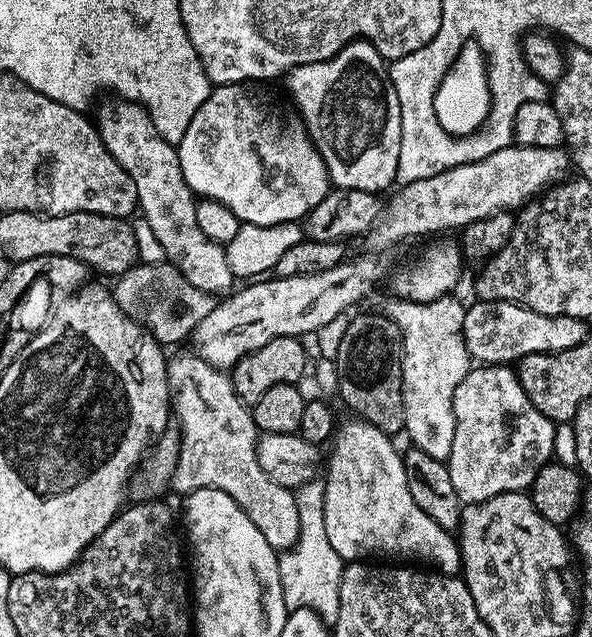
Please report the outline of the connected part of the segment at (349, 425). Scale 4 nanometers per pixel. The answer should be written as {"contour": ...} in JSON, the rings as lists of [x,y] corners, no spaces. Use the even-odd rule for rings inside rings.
{"contour":[[[348,420],[352,421],[346,422],[345,425],[343,422],[334,434],[330,445],[332,454],[329,457],[327,454],[326,472],[322,477],[326,487],[326,536],[329,537],[334,551],[338,551],[345,563],[405,557],[408,560],[405,562],[408,563],[423,563],[442,573],[459,574],[462,569],[459,540],[449,530],[438,527],[438,523],[434,523],[434,519],[430,519],[430,515],[426,515],[426,511],[422,511],[422,507],[414,503],[414,495],[410,495],[410,487],[406,487],[404,459],[401,450],[392,446],[393,438],[369,422]]]}

